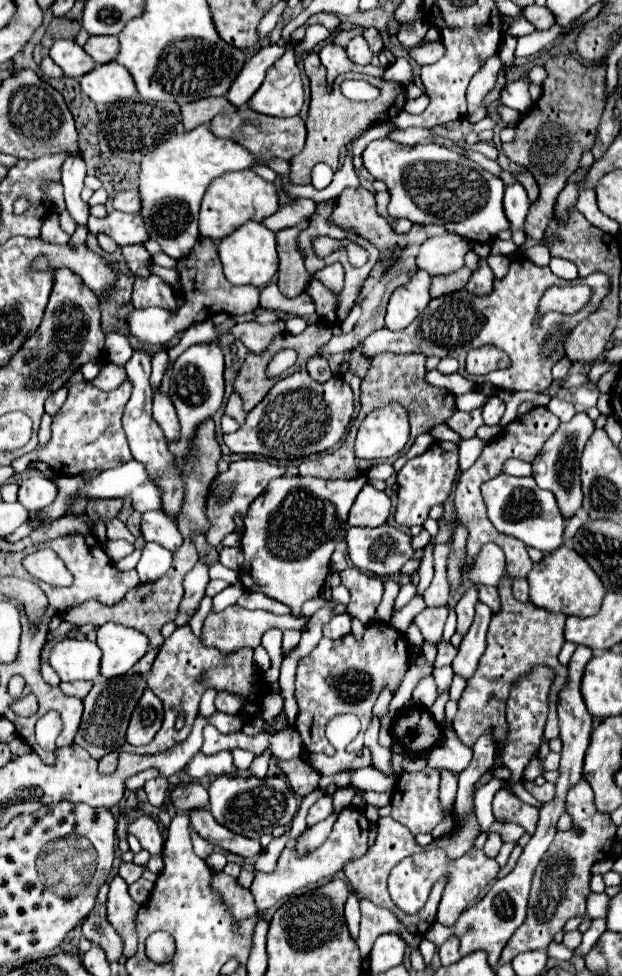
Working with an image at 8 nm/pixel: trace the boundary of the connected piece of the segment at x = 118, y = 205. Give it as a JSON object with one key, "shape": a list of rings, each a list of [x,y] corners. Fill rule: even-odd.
{"shape":[[[127,190],[127,192],[119,192],[113,200],[115,210],[121,212],[131,212],[131,214],[139,214],[141,208],[141,200],[139,200],[139,190]]]}

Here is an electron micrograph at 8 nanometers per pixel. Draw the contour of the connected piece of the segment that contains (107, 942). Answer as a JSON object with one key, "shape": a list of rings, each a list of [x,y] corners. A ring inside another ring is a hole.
{"shape":[[[108,883],[101,886],[99,896],[97,896],[97,904],[95,908],[89,912],[89,916],[85,918],[81,932],[87,940],[99,944],[109,960],[119,960],[123,956],[123,940],[121,936],[115,932],[115,928],[111,928],[109,920],[107,920],[107,895],[109,891]]]}

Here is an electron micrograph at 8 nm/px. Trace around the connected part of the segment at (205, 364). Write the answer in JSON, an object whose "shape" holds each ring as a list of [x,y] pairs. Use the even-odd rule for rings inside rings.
{"shape":[[[215,342],[191,346],[173,362],[173,380],[169,380],[169,396],[181,422],[181,440],[169,444],[169,450],[177,458],[187,460],[191,452],[193,432],[203,420],[211,418],[223,402],[223,352]]]}

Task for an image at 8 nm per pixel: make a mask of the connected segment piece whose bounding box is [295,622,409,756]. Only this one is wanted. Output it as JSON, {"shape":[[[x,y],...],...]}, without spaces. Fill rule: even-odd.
{"shape":[[[375,622],[367,626],[361,644],[353,638],[353,634],[339,640],[323,638],[323,644],[319,644],[315,650],[299,661],[296,671],[295,698],[299,704],[299,716],[295,728],[301,734],[305,748],[315,754],[323,752],[327,756],[333,756],[335,748],[325,738],[325,726],[333,716],[349,712],[361,720],[361,732],[347,746],[347,750],[349,752],[361,750],[363,748],[361,734],[371,724],[373,718],[371,710],[377,696],[381,694],[383,688],[395,694],[407,668],[409,668],[407,636],[397,632],[389,624]]]}

